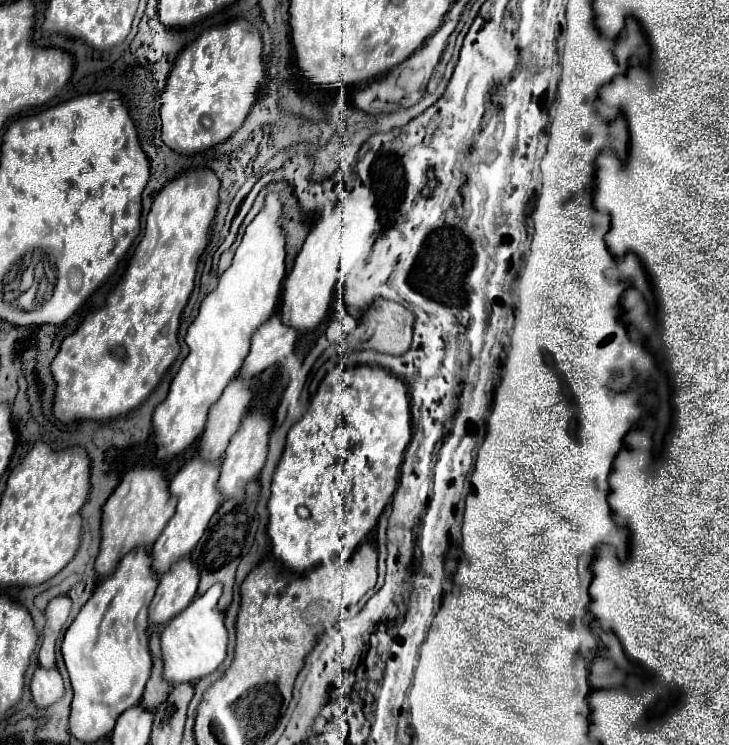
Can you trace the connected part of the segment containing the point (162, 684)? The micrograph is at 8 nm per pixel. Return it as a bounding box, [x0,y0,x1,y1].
[142,627,172,711]

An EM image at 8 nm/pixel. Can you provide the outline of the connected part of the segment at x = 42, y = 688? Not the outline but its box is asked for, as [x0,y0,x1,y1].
[30,667,64,707]

